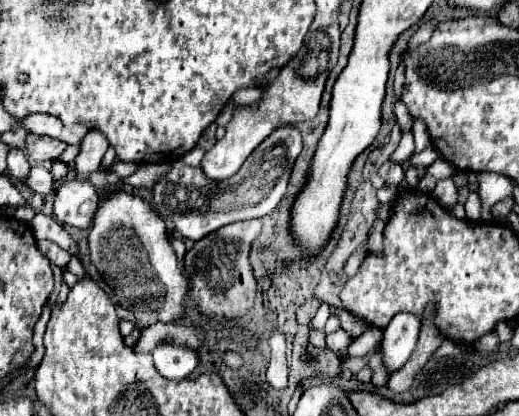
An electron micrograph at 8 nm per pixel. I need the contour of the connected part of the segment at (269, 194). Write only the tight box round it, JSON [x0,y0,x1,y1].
[153,126,301,240]

